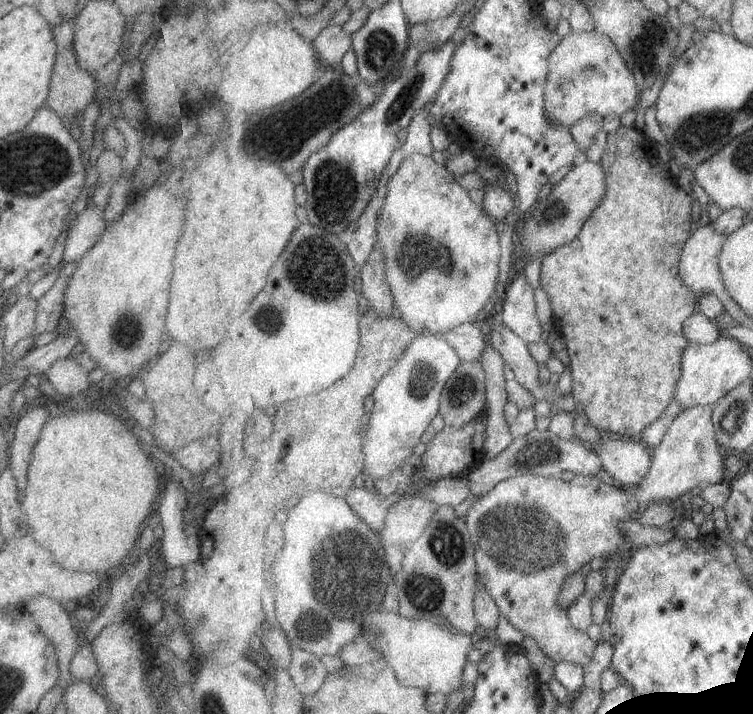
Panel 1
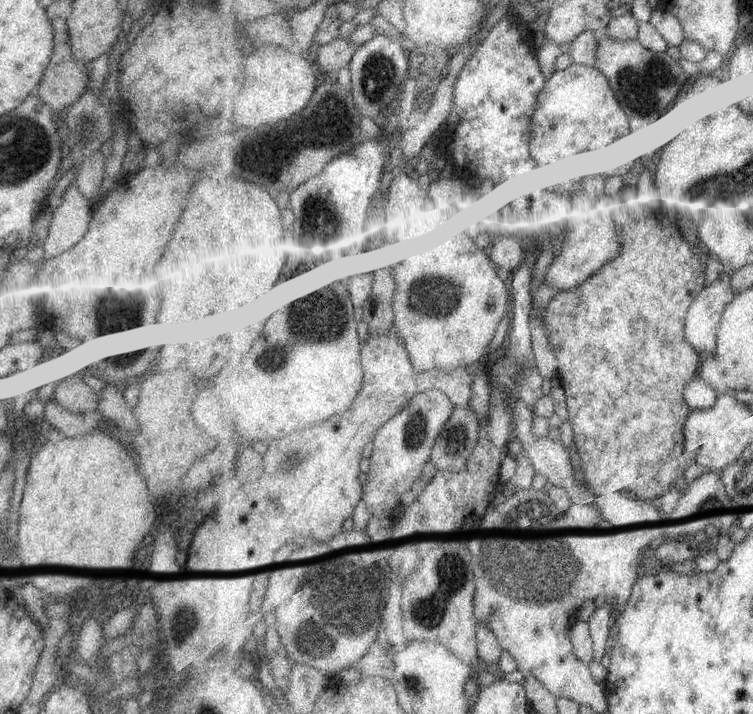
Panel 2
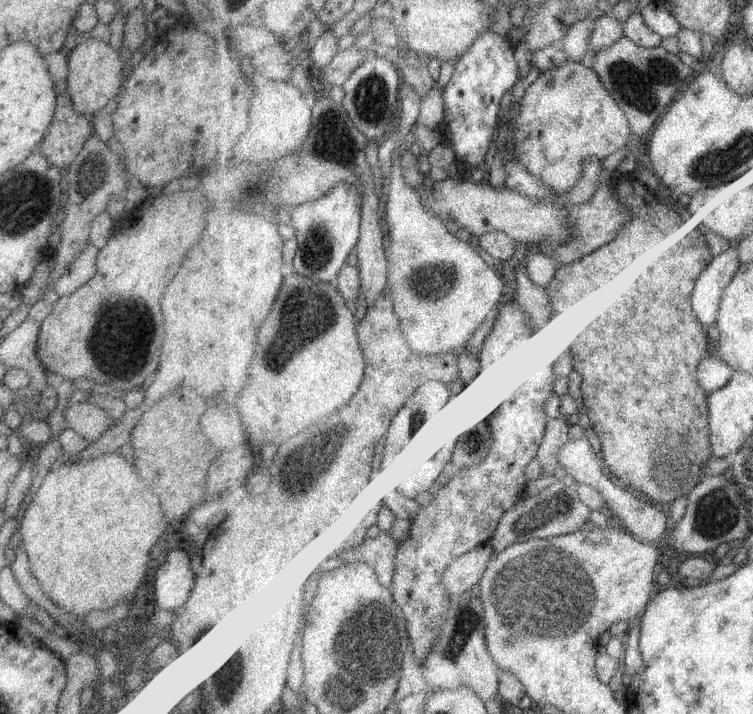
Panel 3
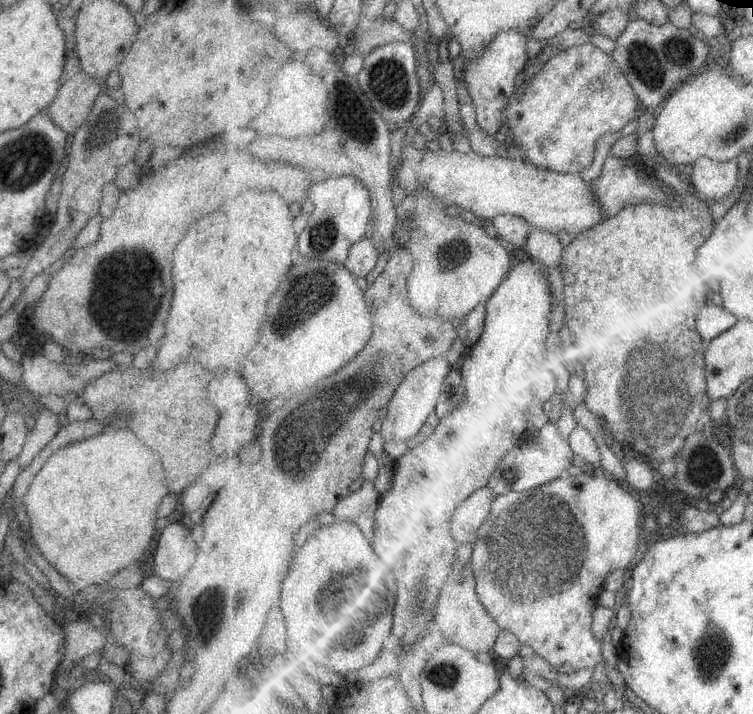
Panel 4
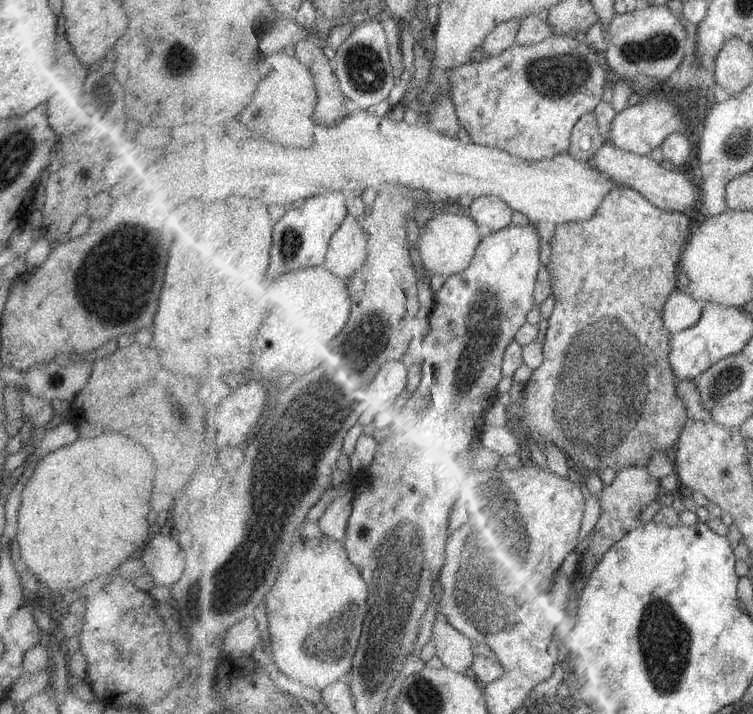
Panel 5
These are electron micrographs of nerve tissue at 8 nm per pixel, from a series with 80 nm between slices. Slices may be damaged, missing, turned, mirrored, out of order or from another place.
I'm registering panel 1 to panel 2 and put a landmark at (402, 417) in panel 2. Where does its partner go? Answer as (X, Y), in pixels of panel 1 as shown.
(407, 369)

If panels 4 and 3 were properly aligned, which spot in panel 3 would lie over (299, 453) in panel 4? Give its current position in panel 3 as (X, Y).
(304, 488)

